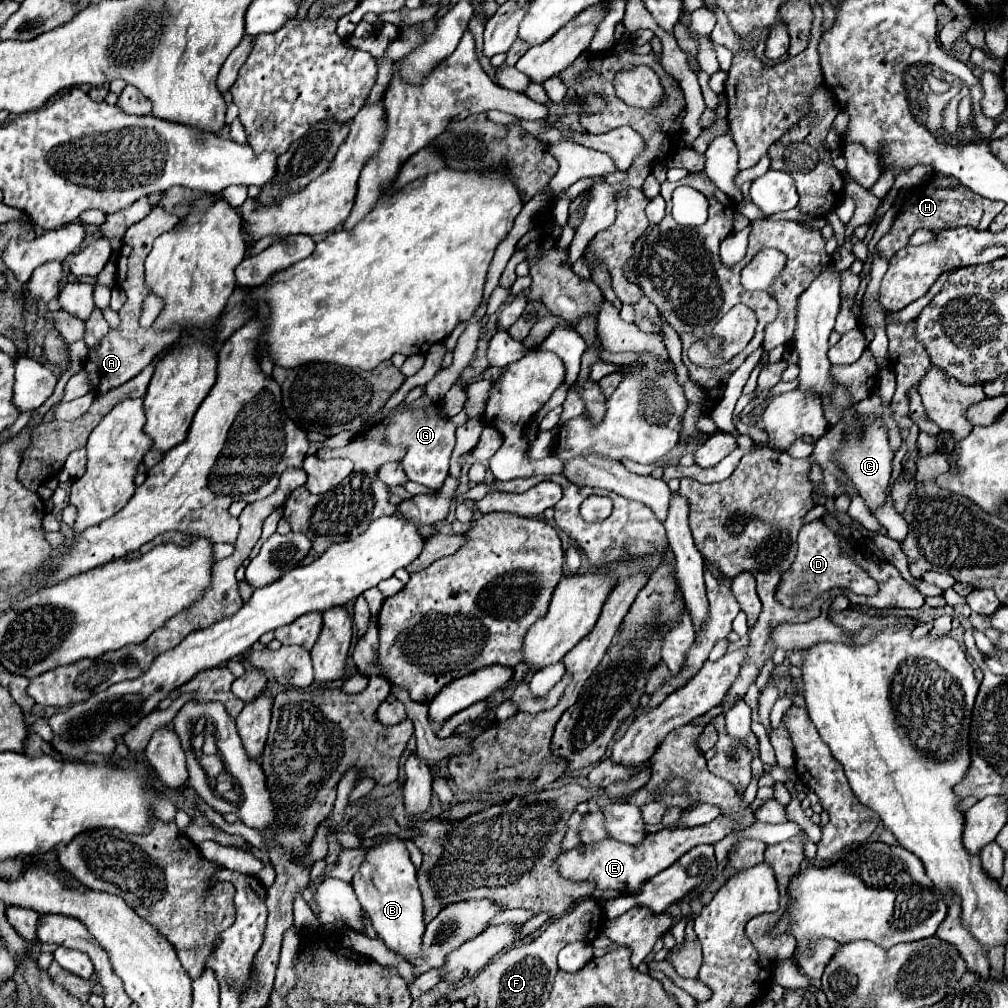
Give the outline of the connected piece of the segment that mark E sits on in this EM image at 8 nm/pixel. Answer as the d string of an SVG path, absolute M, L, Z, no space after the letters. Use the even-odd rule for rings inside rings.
M716 818L710 824L696 826L696 828L664 828L656 834L648 834L640 844L624 844L612 838L594 844L580 844L572 850L566 850L556 858L558 874L572 882L594 882L598 890L616 890L620 894L634 896L638 888L656 876L658 872L672 866L680 856L684 856L692 846L698 844L716 844L720 842L732 828L734 822L730 818Z

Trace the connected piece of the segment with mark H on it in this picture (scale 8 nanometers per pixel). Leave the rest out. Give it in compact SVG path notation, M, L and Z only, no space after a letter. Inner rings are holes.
M936 172L930 180L908 190L904 206L896 214L896 220L894 220L890 232L884 234L882 240L878 242L878 250L882 256L890 258L898 248L904 248L908 244L908 238L920 228L942 230L942 228L956 228L956 226L972 226L976 230L988 230L994 216L1002 210L1002 202L986 200L986 198L974 194L972 190L966 190L964 186L944 186L944 188L938 186L936 182L940 178L944 178L944 174Z

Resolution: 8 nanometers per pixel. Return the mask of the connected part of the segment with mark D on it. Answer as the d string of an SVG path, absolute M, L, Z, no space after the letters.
M814 520L800 530L796 562L792 564L792 570L788 570L782 576L776 598L788 608L804 608L812 604L812 600L818 594L832 588L848 588L856 594L866 594L866 596L872 596L878 592L876 582L850 556L840 552L838 536L830 528L826 528L822 520Z

